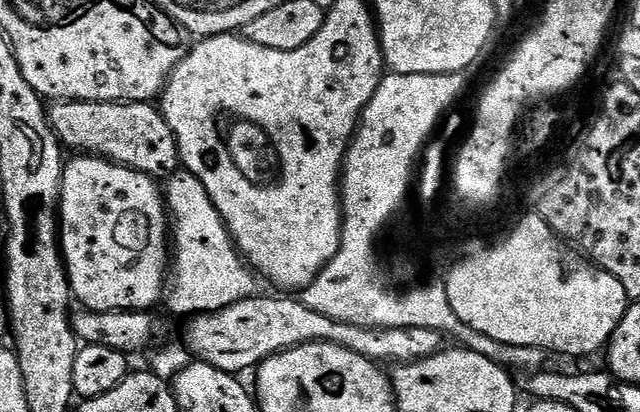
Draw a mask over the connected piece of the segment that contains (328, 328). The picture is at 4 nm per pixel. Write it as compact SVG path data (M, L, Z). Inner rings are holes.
M256 294L249 300L242 300L220 312L196 314L186 321L183 328L182 347L196 361L213 366L222 372L232 374L250 373L258 369L264 360L296 348L302 344L313 342L329 342L340 344L368 360L384 362L395 360L396 365L411 364L414 360L424 360L435 355L444 347L445 338L440 332L433 330L413 330L412 328L358 328L348 324L339 324L333 318L325 318L325 314L317 314L317 310L309 310L302 299L290 300L290 295L263 296Z

